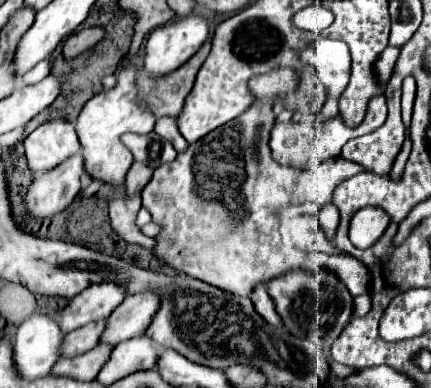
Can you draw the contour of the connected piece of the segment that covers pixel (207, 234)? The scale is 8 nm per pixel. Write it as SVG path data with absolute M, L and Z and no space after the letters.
M275 70L275 74L261 74L251 80L251 92L259 94L259 102L251 106L251 110L243 112L239 118L227 122L225 126L209 132L195 144L189 144L185 152L179 152L177 158L169 164L163 164L155 170L149 184L143 188L143 208L147 208L153 216L153 222L163 226L157 236L157 248L153 250L157 258L167 262L179 272L187 276L195 276L211 286L223 288L233 294L249 296L253 286L259 282L269 282L271 278L285 274L295 268L311 268L317 270L317 256L309 252L301 252L295 246L285 246L279 236L279 220L275 216L277 210L293 206L295 202L303 202L303 180L305 170L281 166L273 160L269 148L269 132L275 124L273 98L275 94L283 94L283 90L291 90L293 76L289 70Z

